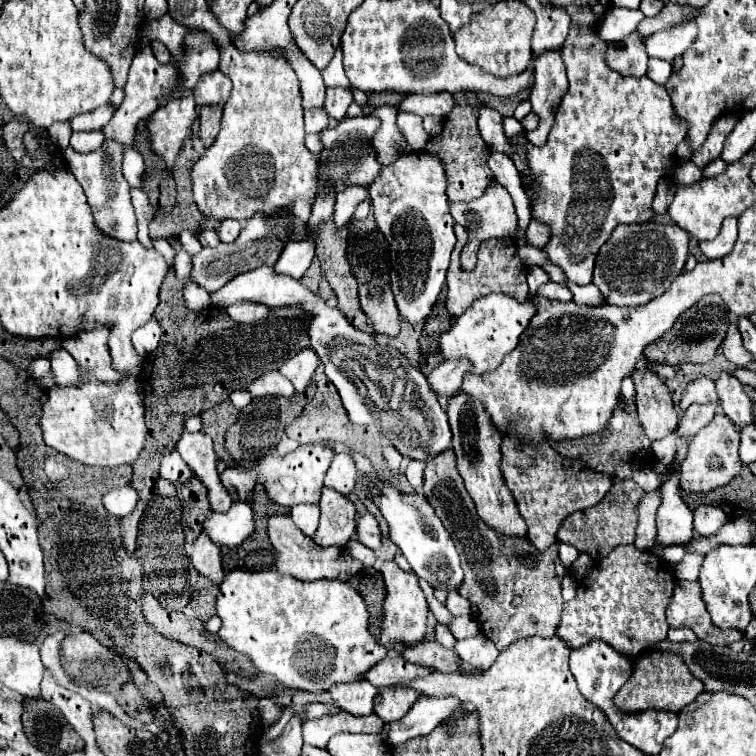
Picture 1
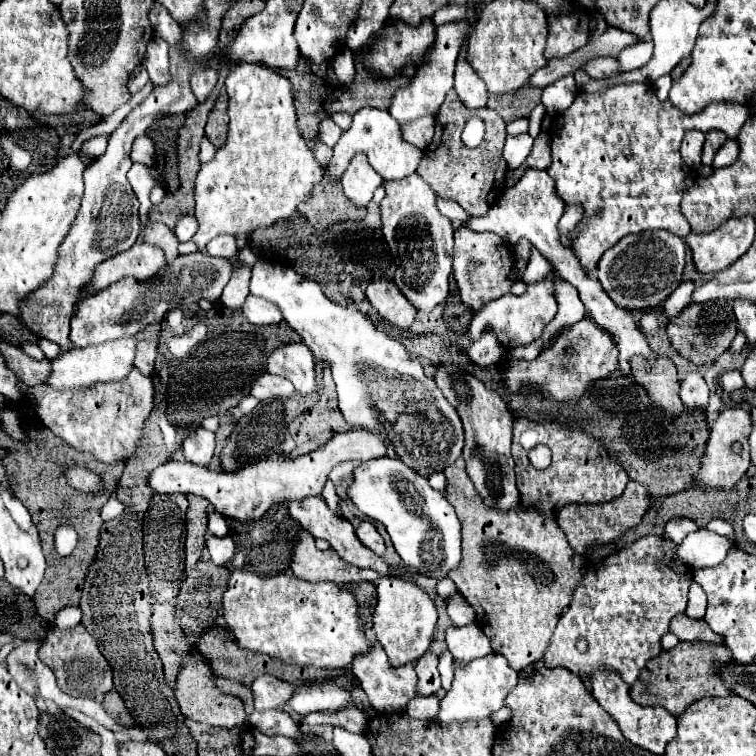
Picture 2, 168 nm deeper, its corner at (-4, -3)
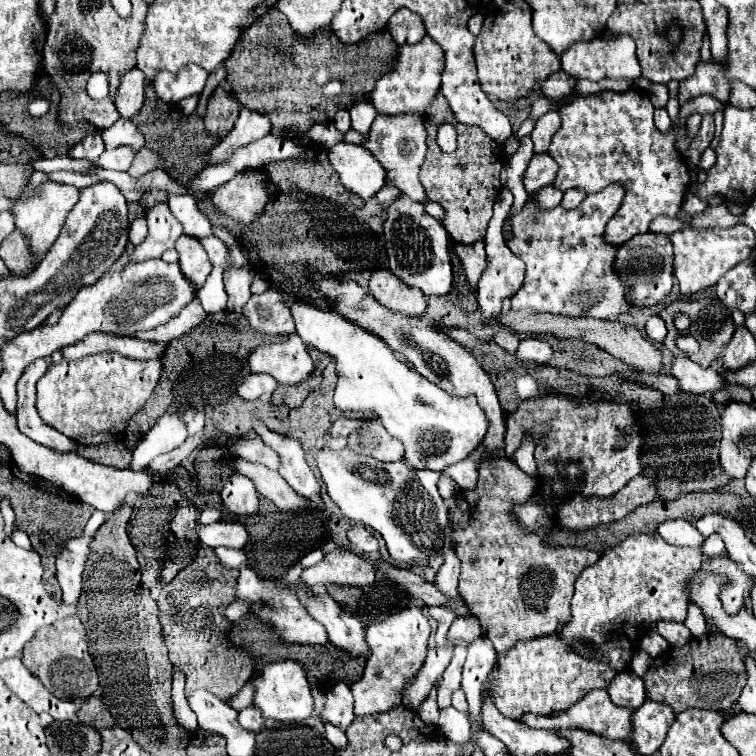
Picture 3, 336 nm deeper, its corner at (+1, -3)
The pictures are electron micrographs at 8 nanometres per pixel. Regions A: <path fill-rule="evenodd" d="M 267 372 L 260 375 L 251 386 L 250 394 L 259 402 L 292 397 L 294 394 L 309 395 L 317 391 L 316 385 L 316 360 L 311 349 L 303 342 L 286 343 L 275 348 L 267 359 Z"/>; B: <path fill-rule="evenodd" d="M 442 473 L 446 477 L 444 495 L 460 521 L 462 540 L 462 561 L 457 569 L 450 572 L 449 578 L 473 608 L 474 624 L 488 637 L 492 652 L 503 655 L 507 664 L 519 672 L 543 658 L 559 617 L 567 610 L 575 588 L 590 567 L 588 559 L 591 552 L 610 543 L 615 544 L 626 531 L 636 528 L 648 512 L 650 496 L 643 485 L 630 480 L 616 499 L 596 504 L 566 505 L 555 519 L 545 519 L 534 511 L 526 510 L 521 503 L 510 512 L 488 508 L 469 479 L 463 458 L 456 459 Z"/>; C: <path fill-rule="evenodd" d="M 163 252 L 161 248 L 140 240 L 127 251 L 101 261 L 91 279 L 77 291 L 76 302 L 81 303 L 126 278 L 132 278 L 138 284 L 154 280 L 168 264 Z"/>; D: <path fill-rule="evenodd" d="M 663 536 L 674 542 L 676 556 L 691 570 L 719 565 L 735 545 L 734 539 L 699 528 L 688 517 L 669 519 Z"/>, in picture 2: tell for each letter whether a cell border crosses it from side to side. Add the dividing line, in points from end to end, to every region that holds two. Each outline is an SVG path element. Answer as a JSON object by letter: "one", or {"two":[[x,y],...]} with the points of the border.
{"A":{"two":[[267,372],[284,376],[294,386],[296,393]]},"B":{"two":[[555,519],[558,527],[565,535],[570,548],[574,552],[588,557]]},"C":"one","D":{"two":[[700,529],[688,534],[681,541],[674,544]]}}

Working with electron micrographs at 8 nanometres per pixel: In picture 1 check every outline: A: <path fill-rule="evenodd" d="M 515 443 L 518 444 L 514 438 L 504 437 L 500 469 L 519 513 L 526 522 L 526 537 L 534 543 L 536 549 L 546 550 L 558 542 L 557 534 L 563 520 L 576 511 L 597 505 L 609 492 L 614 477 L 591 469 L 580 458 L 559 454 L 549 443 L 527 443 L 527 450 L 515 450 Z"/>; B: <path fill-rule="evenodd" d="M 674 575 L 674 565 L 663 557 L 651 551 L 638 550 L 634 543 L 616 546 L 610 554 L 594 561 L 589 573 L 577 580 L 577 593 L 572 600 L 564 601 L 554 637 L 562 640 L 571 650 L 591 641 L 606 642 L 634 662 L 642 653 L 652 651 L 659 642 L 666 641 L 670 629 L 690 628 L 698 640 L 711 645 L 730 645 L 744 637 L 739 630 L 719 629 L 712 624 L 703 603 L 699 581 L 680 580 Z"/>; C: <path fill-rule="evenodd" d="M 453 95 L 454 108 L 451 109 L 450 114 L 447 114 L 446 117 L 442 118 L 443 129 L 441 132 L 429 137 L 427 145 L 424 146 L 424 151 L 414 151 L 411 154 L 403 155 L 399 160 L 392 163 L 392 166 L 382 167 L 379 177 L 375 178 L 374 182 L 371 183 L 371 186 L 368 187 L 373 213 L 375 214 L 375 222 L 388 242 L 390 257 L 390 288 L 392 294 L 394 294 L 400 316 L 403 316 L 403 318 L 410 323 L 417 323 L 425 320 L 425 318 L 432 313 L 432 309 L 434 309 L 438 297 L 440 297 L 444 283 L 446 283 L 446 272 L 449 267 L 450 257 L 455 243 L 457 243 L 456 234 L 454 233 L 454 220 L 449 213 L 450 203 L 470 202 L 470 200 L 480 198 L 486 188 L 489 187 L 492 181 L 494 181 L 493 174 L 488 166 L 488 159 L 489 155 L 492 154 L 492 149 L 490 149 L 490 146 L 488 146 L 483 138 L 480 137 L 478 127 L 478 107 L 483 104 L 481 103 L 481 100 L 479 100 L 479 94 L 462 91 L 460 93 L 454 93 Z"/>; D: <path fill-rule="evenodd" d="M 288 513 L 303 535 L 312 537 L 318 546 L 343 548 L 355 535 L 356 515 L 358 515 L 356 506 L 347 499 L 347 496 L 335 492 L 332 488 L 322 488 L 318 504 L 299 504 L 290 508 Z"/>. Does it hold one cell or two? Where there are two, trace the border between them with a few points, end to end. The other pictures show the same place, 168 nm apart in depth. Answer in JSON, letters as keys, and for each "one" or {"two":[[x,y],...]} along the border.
{"A":"one","B":{"two":[[676,579],[665,610],[665,620],[669,629]]},"C":{"two":[[424,151],[434,155],[443,164],[446,177],[445,192],[450,202]]},"D":{"two":[[318,504],[319,520],[312,536]]}}

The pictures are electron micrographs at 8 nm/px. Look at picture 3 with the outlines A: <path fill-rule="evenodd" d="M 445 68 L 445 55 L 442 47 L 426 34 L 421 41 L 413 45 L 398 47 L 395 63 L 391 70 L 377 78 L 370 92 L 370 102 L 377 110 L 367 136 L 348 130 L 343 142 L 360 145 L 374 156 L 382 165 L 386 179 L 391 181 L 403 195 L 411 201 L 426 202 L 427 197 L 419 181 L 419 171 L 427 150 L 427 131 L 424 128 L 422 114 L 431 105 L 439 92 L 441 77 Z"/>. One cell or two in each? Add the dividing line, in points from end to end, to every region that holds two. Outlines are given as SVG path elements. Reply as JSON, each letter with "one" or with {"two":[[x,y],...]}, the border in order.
{"A":{"two":[[377,113],[415,111],[421,115]]}}

